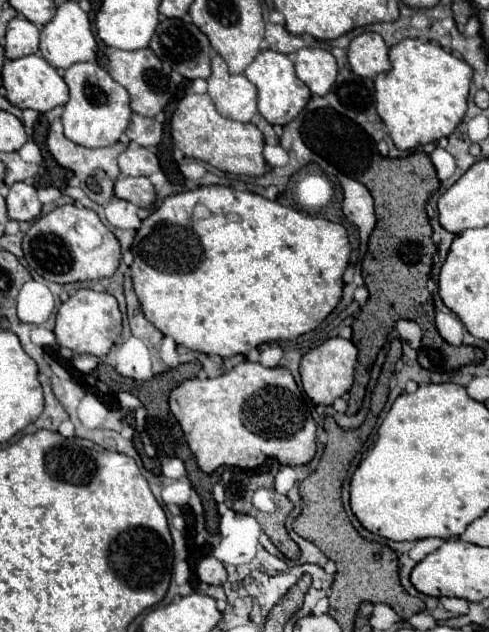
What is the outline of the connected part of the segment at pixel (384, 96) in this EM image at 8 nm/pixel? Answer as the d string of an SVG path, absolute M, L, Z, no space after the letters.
M402 39L390 47L392 69L378 73L376 85L376 111L388 127L388 135L398 149L414 149L440 137L448 137L466 113L468 89L472 67L444 51L432 41Z

